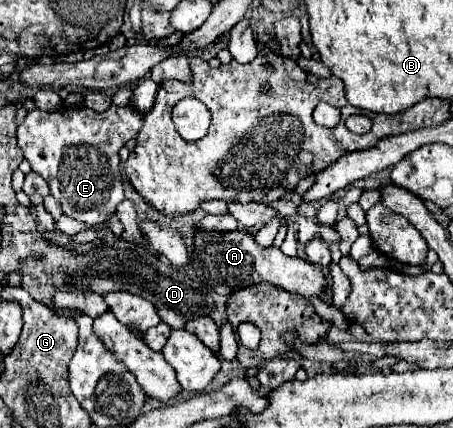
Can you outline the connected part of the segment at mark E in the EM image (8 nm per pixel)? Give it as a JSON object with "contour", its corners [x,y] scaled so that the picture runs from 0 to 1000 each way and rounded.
{"contour":[[[247,241],[225,264],[212,264],[185,245],[181,250],[132,250],[128,259],[110,259],[110,264],[75,255],[57,269],[53,287],[40,297],[40,343],[53,353],[53,367],[71,386],[71,400],[79,400],[84,409],[102,418],[102,428],[110,432],[110,456],[132,470],[141,502],[181,516],[190,530],[234,521],[252,540],[252,549],[265,554],[274,530],[265,512],[256,507],[256,479],[274,470],[274,437],[269,437],[269,414],[260,400],[265,395],[260,353],[287,325],[305,320],[313,287],[318,287],[318,264],[309,264],[291,241],[278,241],[278,245]]]}

